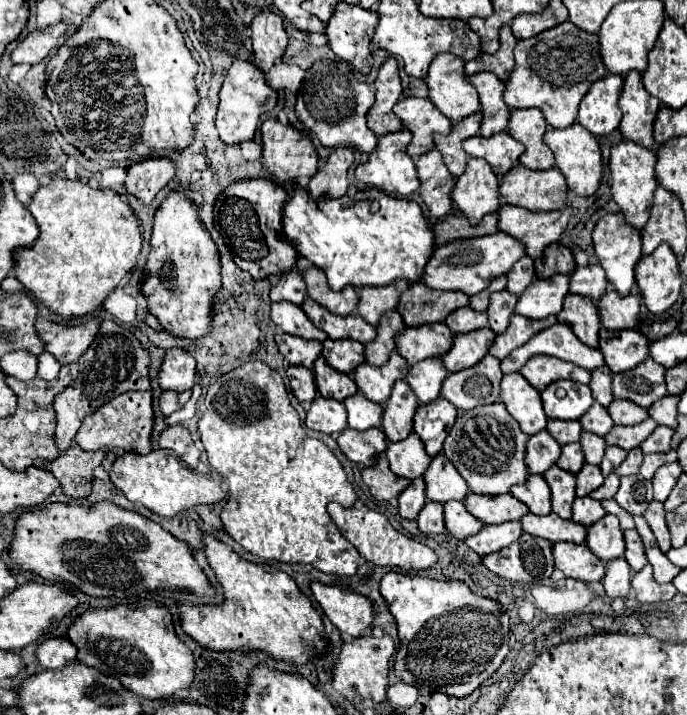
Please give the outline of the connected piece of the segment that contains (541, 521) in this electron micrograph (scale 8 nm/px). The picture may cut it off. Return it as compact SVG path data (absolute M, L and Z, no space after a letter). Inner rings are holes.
M527 513L521 519L523 531L533 535L533 537L541 537L547 539L551 543L557 541L571 541L571 543L585 543L587 537L587 527L581 523L575 523L573 519L561 519L555 513L539 517L533 513Z

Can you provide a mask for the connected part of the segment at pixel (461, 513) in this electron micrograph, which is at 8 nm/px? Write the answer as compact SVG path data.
M449 501L445 503L445 527L453 537L467 539L471 535L477 535L483 529L483 523L475 519L463 503Z

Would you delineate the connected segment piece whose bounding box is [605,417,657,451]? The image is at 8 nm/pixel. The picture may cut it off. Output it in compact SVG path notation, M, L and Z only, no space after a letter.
M649 417L645 419L643 423L637 423L637 425L631 425L631 427L619 427L615 425L607 435L605 435L605 441L607 445L617 445L617 447L623 447L627 451L639 447L649 435L651 431L655 431L657 423Z

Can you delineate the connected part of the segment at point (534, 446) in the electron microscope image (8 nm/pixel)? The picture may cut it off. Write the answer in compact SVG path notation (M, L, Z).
M547 431L535 433L535 437L529 439L525 453L525 463L529 467L529 473L543 475L551 465L555 465L559 453L561 453L561 445Z

